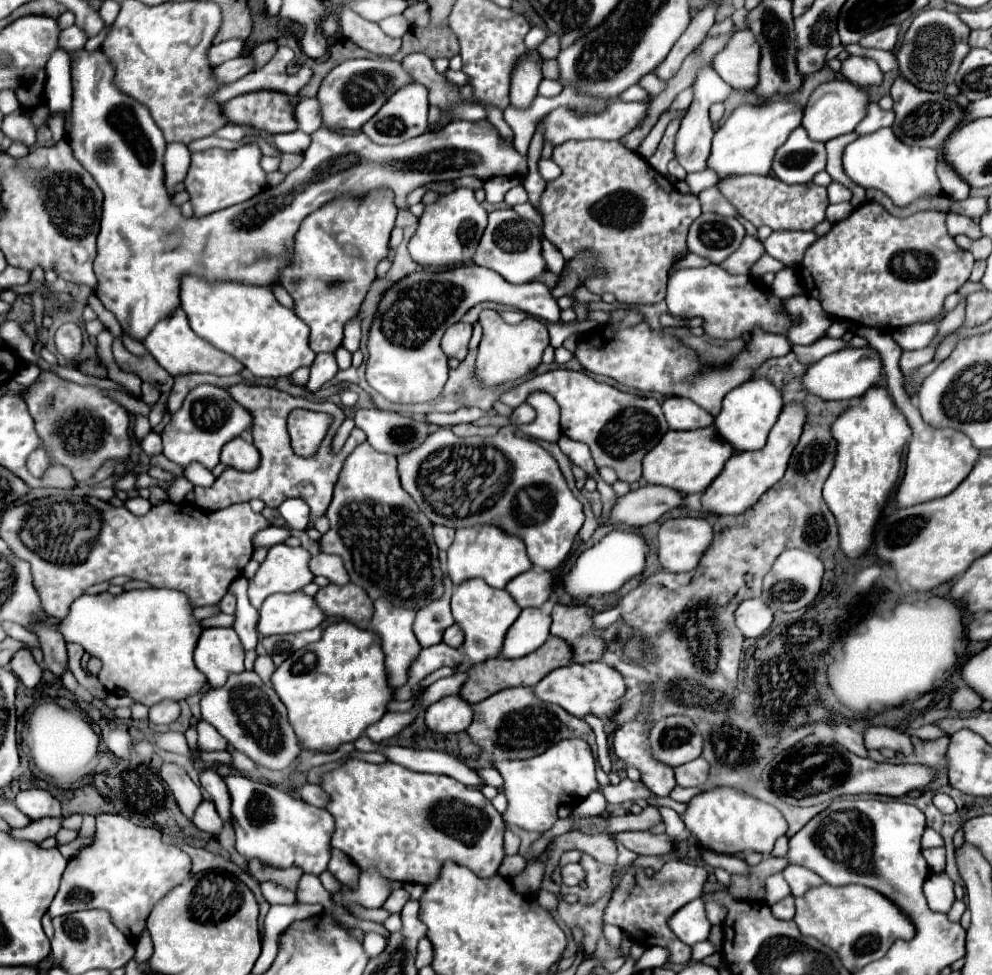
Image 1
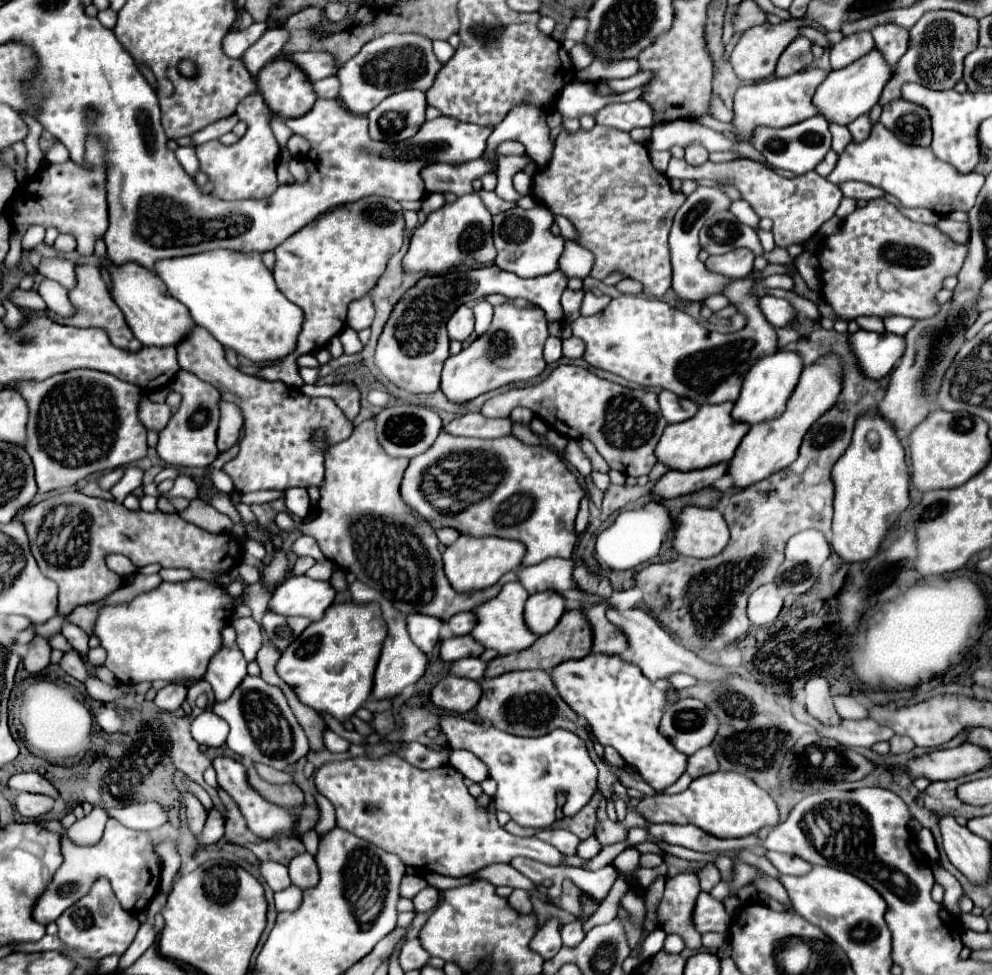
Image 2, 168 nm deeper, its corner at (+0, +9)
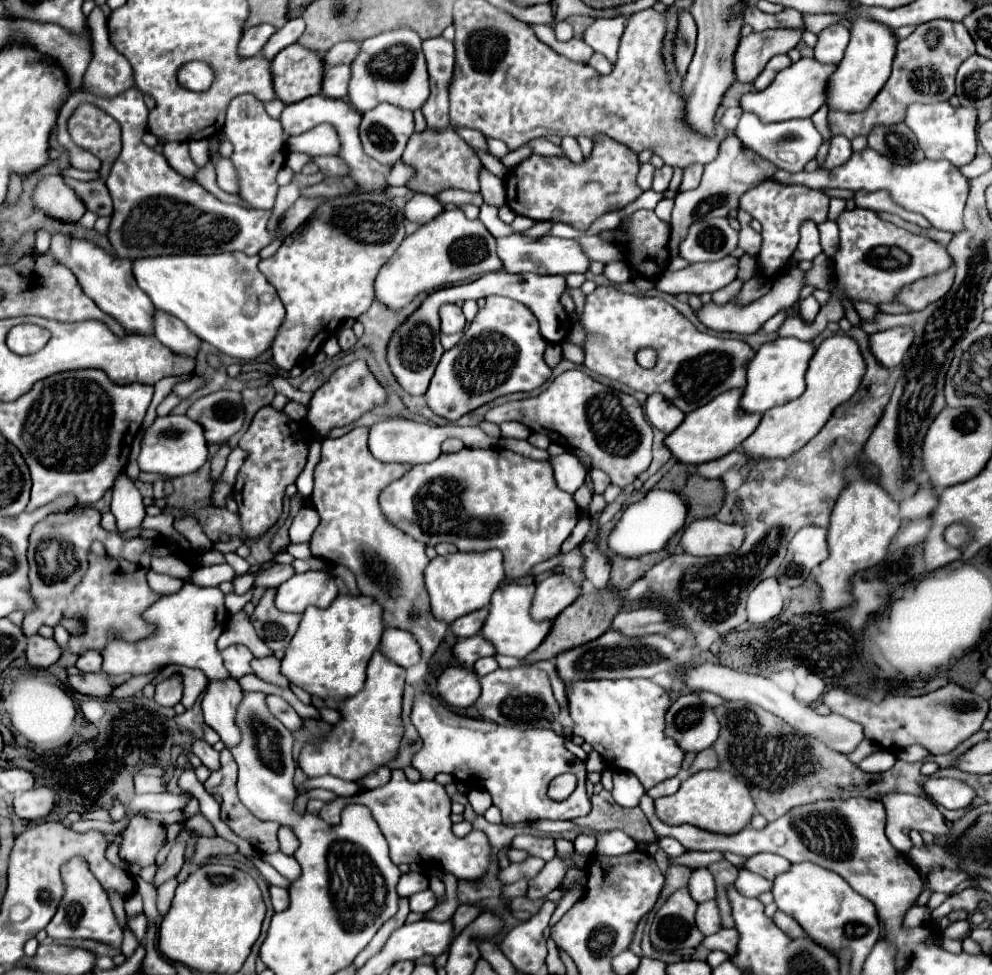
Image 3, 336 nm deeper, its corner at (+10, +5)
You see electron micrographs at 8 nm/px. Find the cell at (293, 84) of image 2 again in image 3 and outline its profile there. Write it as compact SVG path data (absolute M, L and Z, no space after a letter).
M298 43L288 45L286 49L282 49L270 63L270 71L272 71L272 83L274 83L274 91L276 97L288 105L288 103L298 103L300 99L306 99L310 95L320 93L320 83L322 83L322 75L324 75L324 67L320 61L320 55L316 51L304 49Z

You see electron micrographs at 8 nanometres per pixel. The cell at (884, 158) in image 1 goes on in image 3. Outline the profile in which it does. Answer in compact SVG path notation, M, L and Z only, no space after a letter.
M866 147L860 153L854 153L846 163L836 167L834 171L824 171L824 167L806 173L788 173L788 171L776 171L772 175L774 181L780 181L784 185L790 183L800 183L812 189L832 189L832 187L822 187L822 185L842 185L838 189L850 189L850 191L888 191L892 195L892 201L896 201L900 207L924 215L936 229L942 231L960 231L964 229L962 225L962 209L968 197L968 187L970 181L960 175L956 167L948 161L930 161L924 159L920 163L910 163L908 167L896 167L896 163L888 163L884 155L876 155L870 147Z

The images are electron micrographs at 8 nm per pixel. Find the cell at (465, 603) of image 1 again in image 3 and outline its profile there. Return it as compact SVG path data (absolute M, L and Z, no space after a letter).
M516 583L506 585L506 587L500 587L500 589L496 589L496 591L492 593L490 611L488 611L488 617L486 617L484 625L482 625L480 635L482 635L484 639L488 639L488 641L496 647L496 653L498 653L498 655L526 657L526 655L532 653L532 651L542 643L542 639L548 635L552 621L536 623L536 621L528 615L532 597L534 597L534 585L516 585Z

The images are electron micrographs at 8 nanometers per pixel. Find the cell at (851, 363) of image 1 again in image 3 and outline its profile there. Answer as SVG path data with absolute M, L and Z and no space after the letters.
M894 327L886 331L878 331L868 337L870 351L874 359L882 367L896 367L904 353L908 351L908 345L912 343L912 329L908 327Z

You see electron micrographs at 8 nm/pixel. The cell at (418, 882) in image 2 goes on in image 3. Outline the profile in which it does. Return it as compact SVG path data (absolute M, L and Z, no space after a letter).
M410 871L410 873L402 875L396 885L396 891L400 897L410 897L410 895L424 891L424 889L428 889L428 877L418 871Z

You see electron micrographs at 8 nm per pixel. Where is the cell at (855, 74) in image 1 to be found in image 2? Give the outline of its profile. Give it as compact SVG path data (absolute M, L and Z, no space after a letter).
M868 31L848 35L830 47L830 65L832 69L842 69L850 65L854 59L866 55L866 51L870 51L872 47L874 47L874 39Z

